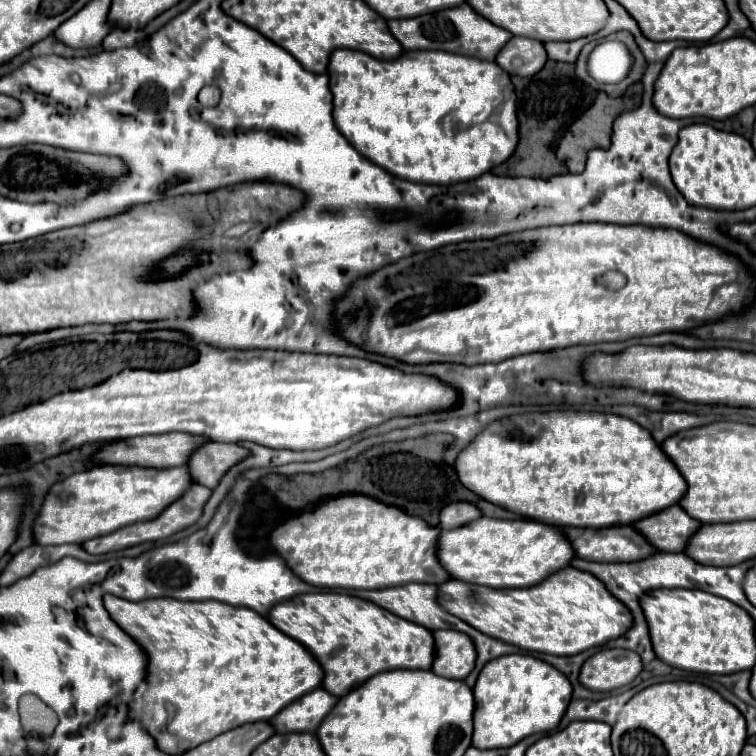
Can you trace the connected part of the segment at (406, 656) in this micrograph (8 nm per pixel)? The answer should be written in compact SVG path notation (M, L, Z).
M338 592L300 594L276 604L270 610L270 622L308 648L324 670L322 688L338 698L384 670L432 668L434 636L428 628L420 628L420 624L412 624L356 596Z

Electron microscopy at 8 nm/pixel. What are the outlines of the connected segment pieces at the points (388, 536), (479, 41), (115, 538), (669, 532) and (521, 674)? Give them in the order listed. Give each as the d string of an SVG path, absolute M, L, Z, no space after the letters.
M350 494L334 500L326 500L314 512L300 514L272 532L274 550L286 560L286 564L312 586L324 588L350 588L350 590L380 590L390 586L404 586L408 582L444 584L450 580L446 568L438 560L440 528L428 526L422 518L410 516L396 506L386 506L370 496Z
M460 4L456 8L448 8L408 20L388 20L388 26L404 50L446 50L480 60L496 60L500 48L512 38L512 34L508 34L504 28L476 14L470 4Z
M194 484L180 500L176 500L174 504L170 504L160 516L156 516L154 520L148 520L148 522L136 522L136 524L130 524L126 528L120 528L108 536L100 536L96 540L88 540L84 542L84 550L90 552L90 554L108 554L108 552L116 552L116 550L124 550L124 548L132 548L132 546L138 546L142 542L156 542L156 540L164 540L164 538L170 538L172 534L192 526L200 516L202 516L202 510L204 510L204 504L208 502L208 498L212 496L212 490L210 488L204 488L200 484Z
M674 504L658 514L652 514L634 524L662 552L684 552L688 540L700 530L700 522L686 514L680 504Z
M510 654L490 660L482 668L474 686L474 698L476 712L472 746L480 750L510 748L530 734L550 732L560 724L572 700L572 684L560 670L540 658Z

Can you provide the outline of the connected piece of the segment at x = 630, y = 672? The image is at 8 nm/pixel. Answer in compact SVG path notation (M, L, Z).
M604 648L584 662L580 682L594 692L610 692L630 684L642 670L644 664L636 652Z

